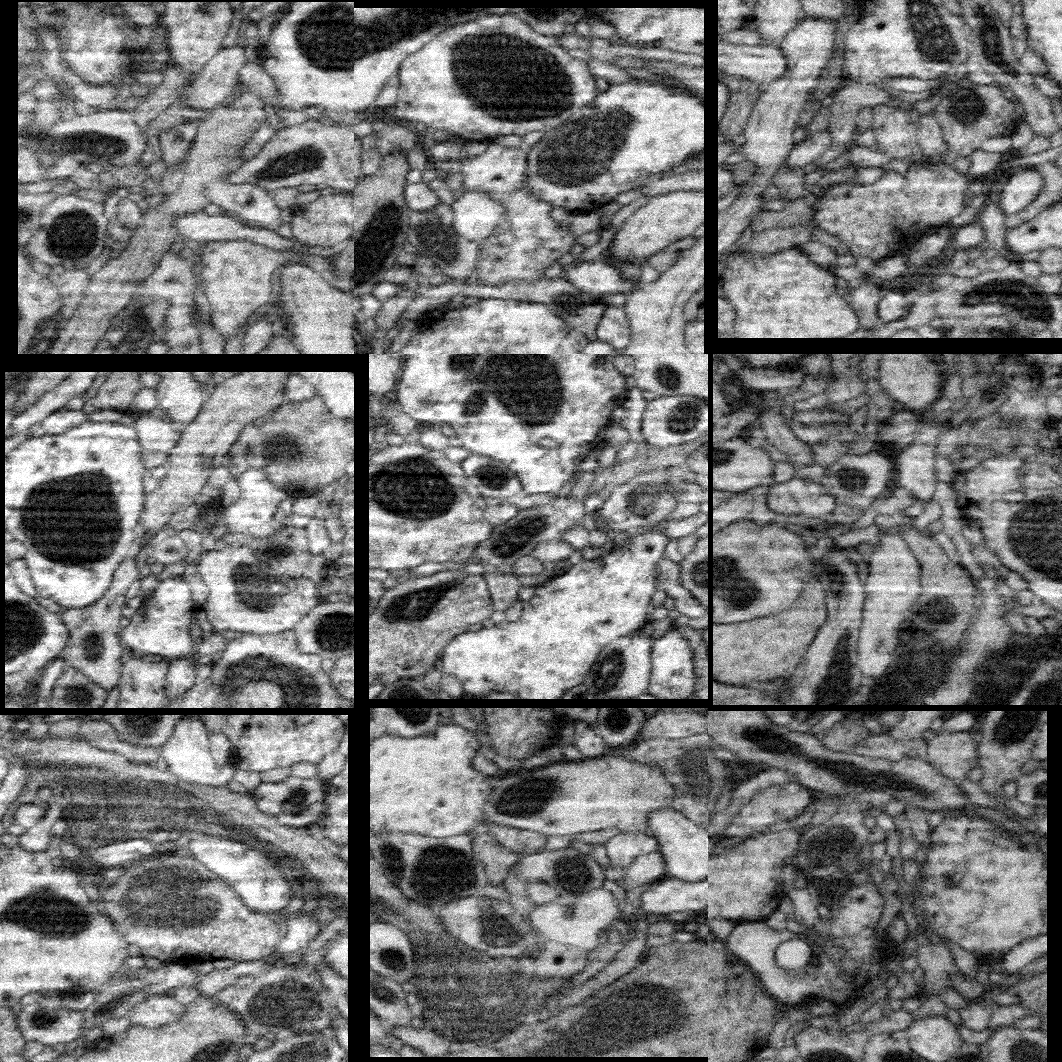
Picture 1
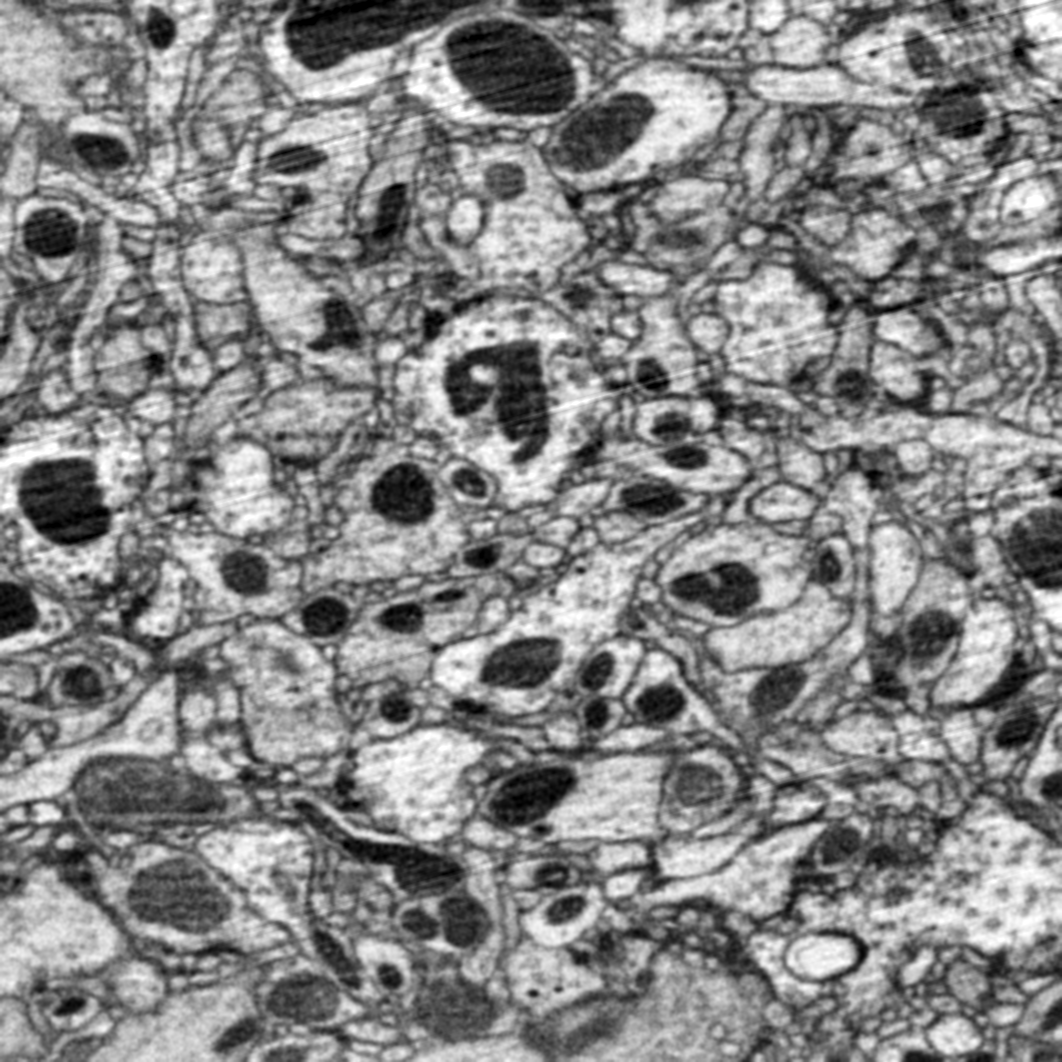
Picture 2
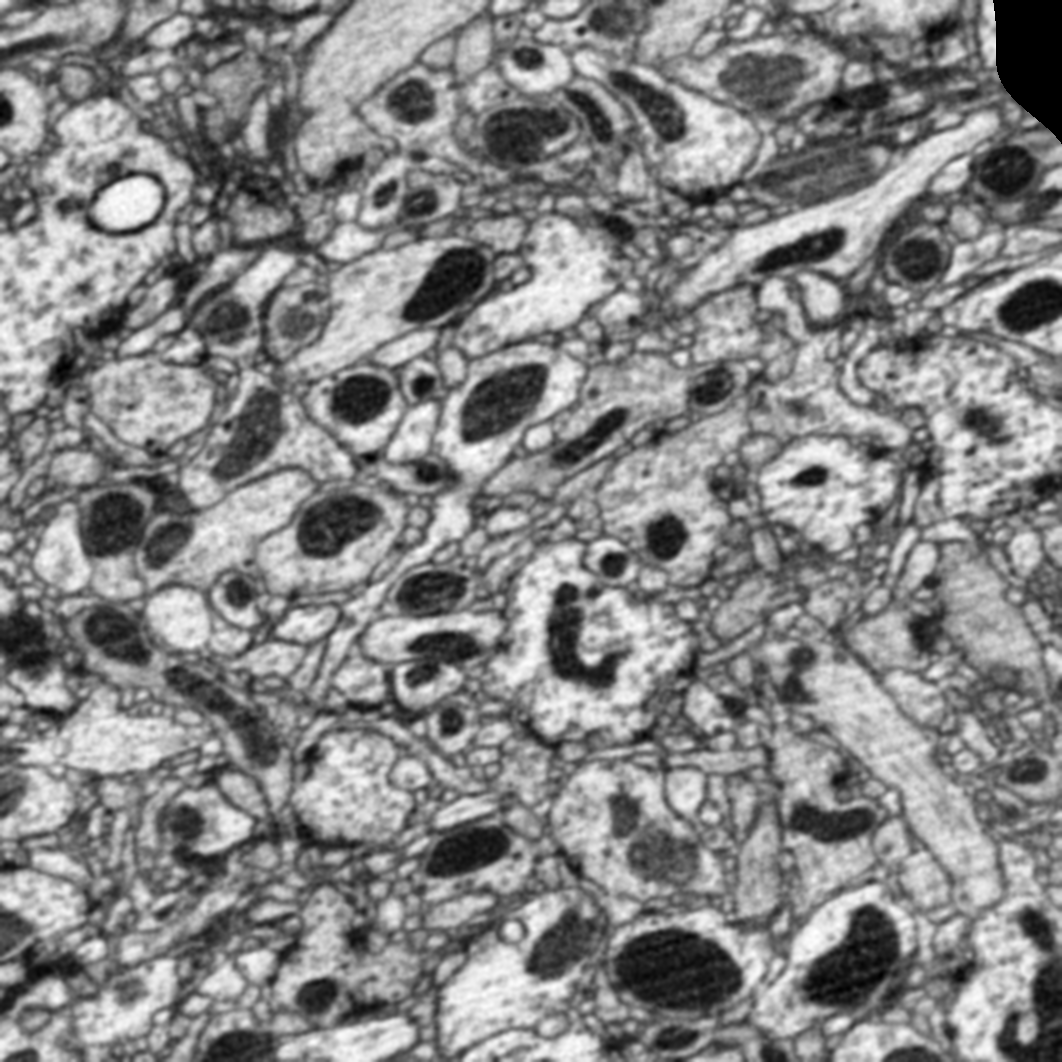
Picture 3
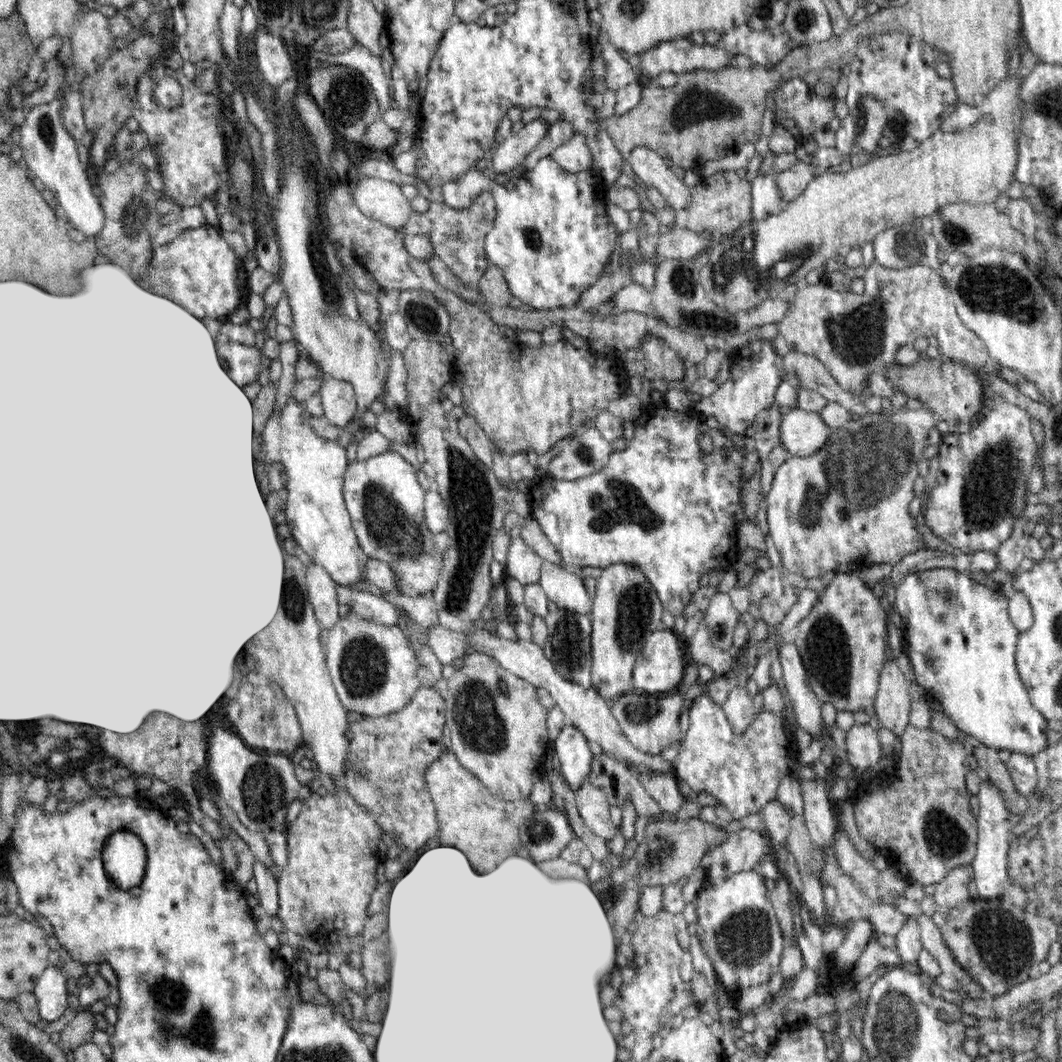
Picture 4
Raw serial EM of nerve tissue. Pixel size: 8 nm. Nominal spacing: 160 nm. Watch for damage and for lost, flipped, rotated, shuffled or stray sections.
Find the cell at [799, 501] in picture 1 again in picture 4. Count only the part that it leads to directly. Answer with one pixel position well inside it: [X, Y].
[574, 756]

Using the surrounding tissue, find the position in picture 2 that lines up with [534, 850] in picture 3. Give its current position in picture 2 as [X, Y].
[616, 223]

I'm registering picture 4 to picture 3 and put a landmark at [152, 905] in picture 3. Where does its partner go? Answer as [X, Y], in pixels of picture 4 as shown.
[817, 980]

